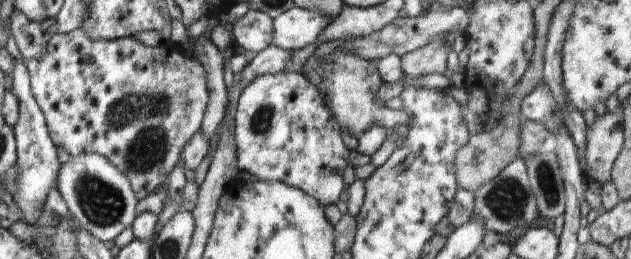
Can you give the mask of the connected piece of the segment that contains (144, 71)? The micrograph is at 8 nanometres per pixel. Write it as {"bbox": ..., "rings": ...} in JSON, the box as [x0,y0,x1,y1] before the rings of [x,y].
{"bbox":[25,28,209,201],"rings":[[[81,28],[74,29],[66,34],[56,33],[47,40],[44,54],[38,59],[25,60],[26,68],[30,75],[32,94],[43,112],[50,138],[57,147],[62,147],[70,157],[80,153],[98,153],[107,158],[129,180],[133,195],[138,201],[146,198],[160,186],[166,186],[169,173],[181,158],[182,149],[190,137],[201,130],[204,111],[209,99],[209,88],[205,68],[191,53],[184,50],[179,44],[169,40],[156,47],[146,46],[134,37],[120,37],[116,40],[92,40]]]}

